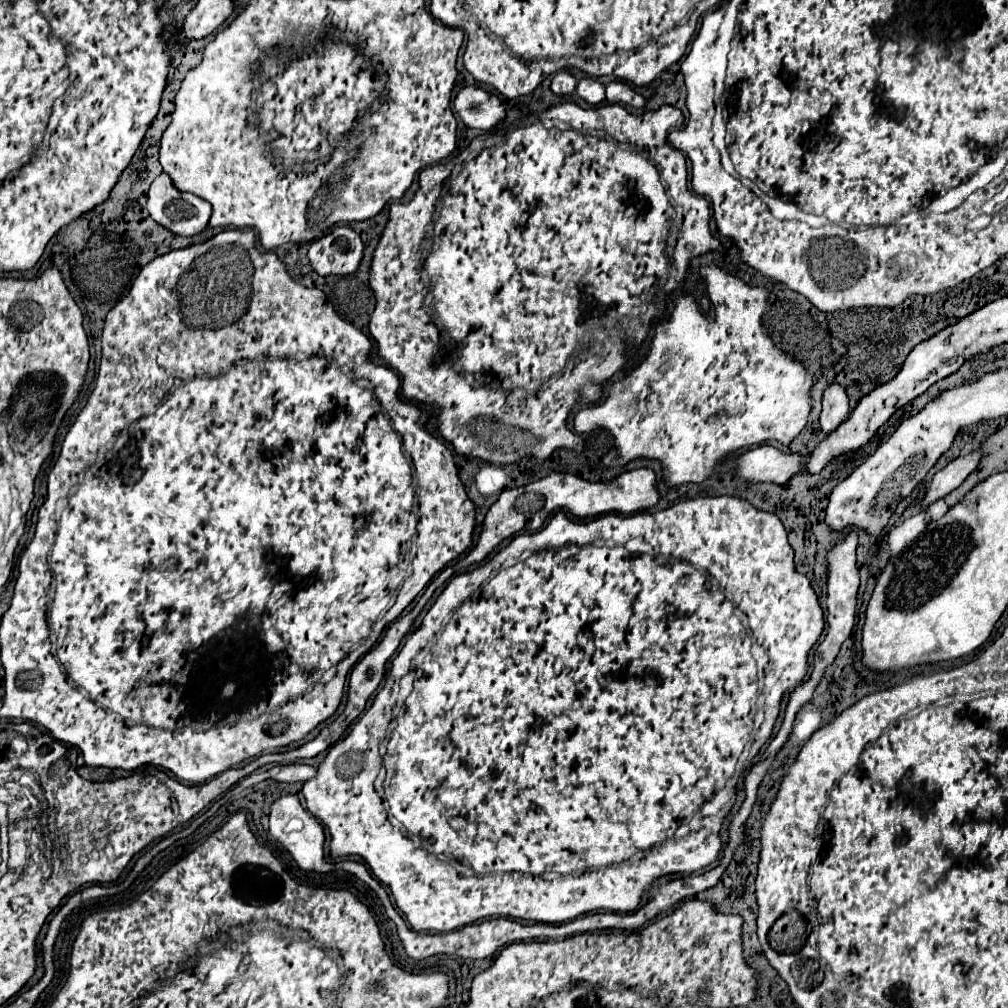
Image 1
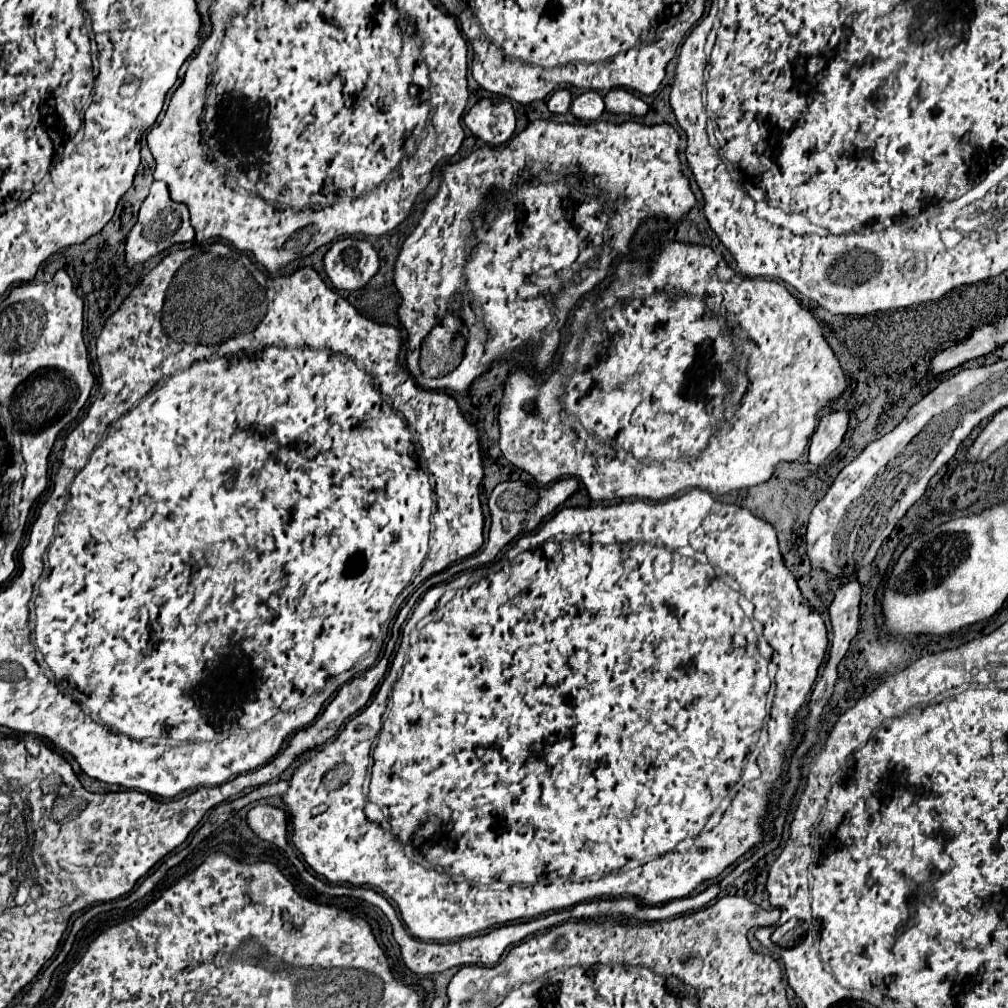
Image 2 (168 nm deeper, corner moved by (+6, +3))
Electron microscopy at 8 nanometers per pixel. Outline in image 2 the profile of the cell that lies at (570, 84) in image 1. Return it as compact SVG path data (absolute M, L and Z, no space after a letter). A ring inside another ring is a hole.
M560 89L560 91L556 91L556 93L550 95L548 109L550 109L550 113L562 115L562 113L566 113L570 109L570 103L572 103L572 95L566 89Z

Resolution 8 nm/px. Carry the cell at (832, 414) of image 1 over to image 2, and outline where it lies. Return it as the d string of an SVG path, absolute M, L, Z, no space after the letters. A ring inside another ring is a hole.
M844 411L822 415L814 435L810 437L810 447L808 447L810 463L820 467L824 459L838 449L846 431L848 431L848 415Z

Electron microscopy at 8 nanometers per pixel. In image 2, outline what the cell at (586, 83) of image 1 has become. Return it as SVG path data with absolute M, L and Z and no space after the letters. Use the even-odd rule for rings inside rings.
M586 91L574 97L570 111L580 121L596 121L604 113L604 101L596 91Z

